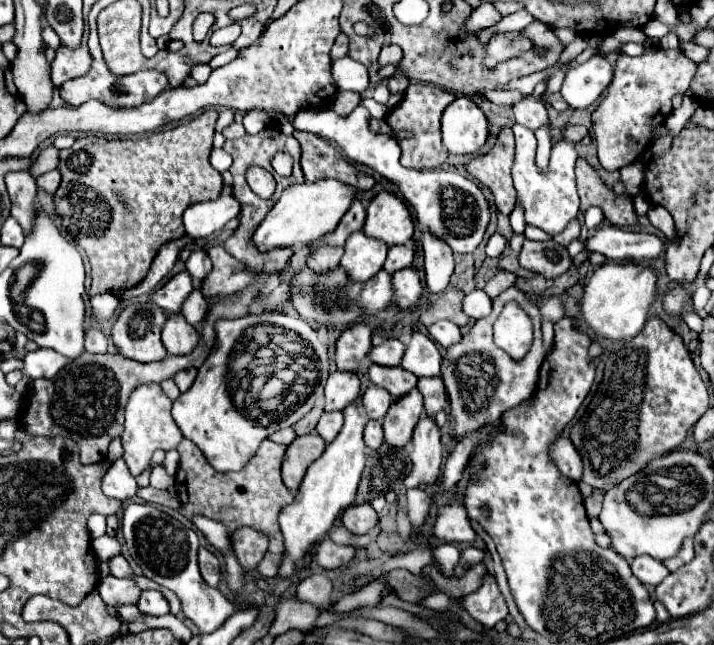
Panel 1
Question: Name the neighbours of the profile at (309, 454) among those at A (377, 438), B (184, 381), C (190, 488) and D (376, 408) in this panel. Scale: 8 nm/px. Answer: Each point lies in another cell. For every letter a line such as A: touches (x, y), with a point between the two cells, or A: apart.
A: apart
B: apart
C: touches (281, 475)
D: apart

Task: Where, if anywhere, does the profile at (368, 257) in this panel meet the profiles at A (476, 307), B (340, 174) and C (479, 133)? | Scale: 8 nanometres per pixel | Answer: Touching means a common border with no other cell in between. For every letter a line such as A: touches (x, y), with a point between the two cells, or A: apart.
A: apart
B: apart
C: apart

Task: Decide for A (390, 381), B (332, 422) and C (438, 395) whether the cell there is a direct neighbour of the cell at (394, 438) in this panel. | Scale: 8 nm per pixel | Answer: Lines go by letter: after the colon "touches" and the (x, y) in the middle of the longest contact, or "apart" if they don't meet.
A: touches (405, 394)
B: apart
C: touches (422, 399)

